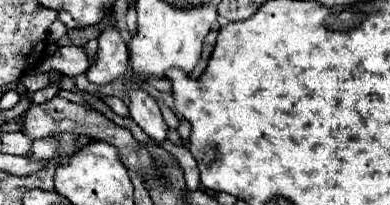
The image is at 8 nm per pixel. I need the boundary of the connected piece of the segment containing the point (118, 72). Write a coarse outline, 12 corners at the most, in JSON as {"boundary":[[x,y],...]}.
{"boundary":[[116,26],[98,38],[86,70],[96,86],[124,78],[128,48]]}

